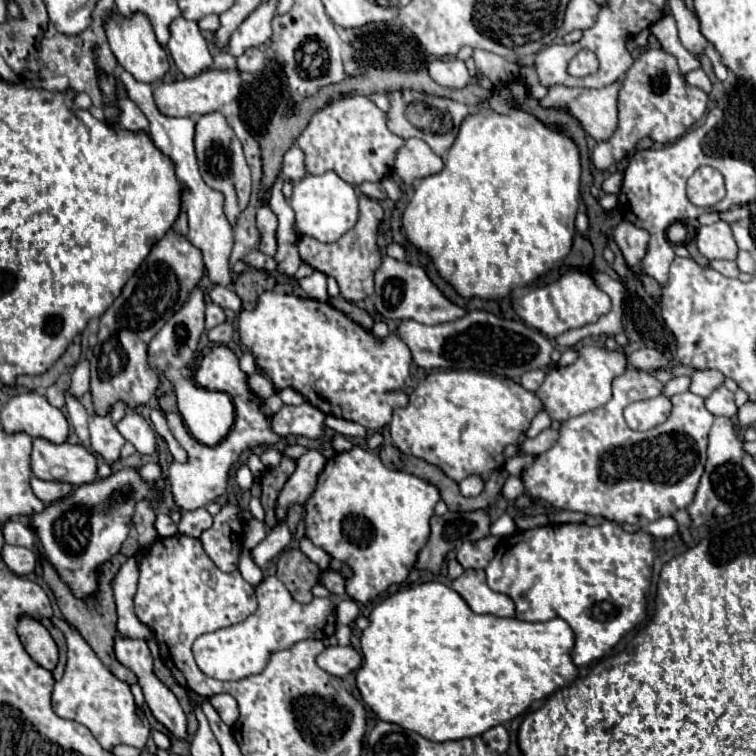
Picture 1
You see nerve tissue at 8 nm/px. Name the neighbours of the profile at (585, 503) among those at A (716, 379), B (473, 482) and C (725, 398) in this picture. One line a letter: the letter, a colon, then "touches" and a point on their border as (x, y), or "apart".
A: touches (696, 394)
B: apart
C: touches (707, 408)

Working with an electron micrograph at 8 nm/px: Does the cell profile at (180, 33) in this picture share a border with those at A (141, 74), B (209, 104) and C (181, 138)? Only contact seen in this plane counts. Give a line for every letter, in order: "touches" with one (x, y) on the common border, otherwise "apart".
A: touches (169, 57)
B: touches (198, 74)
C: apart

